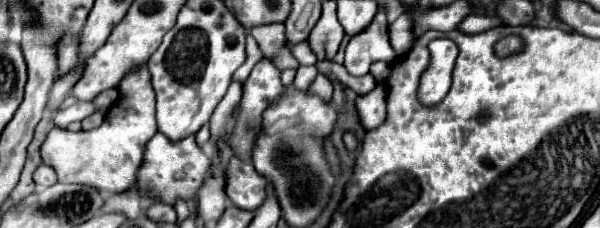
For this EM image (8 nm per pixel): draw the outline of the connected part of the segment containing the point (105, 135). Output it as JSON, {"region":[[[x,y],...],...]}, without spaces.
{"region":[[[142,65],[126,75],[118,87],[122,99],[110,107],[106,121],[92,131],[68,131],[54,127],[42,147],[40,155],[44,165],[56,171],[60,183],[78,183],[94,187],[102,197],[126,193],[136,185],[136,173],[142,163],[144,145],[157,133],[156,98],[148,67]]]}

